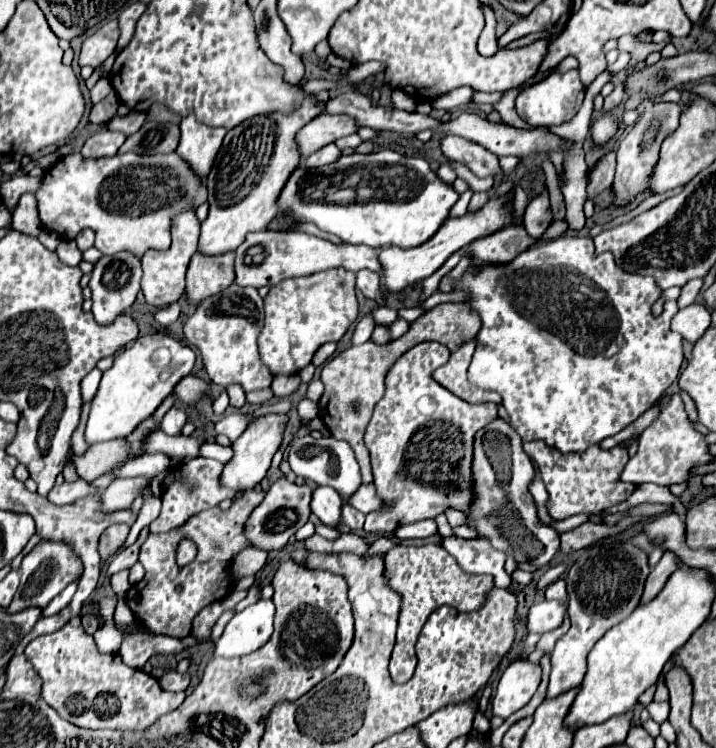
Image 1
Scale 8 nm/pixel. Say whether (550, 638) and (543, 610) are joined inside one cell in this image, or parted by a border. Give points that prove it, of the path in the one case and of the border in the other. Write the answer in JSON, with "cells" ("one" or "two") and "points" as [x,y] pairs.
{"cells":"two","points":[[541,634],[557,629],[563,623],[563,620],[567,618]]}

